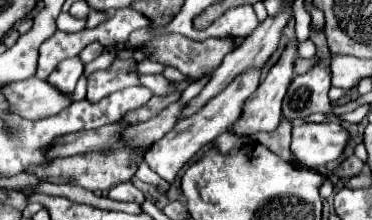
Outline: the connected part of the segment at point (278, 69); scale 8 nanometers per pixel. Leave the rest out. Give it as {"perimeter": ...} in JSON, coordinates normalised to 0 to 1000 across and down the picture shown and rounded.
{"perimeter":[[[777,191],[755,245],[755,264],[728,300],[718,355],[696,382],[696,400],[685,409],[685,427],[659,464],[659,509],[648,527],[648,545],[637,545],[621,582],[626,609],[637,618],[669,618],[685,600],[728,600],[750,573],[755,555],[755,455],[788,364],[788,309],[793,309],[793,273],[798,273],[798,191]]]}

